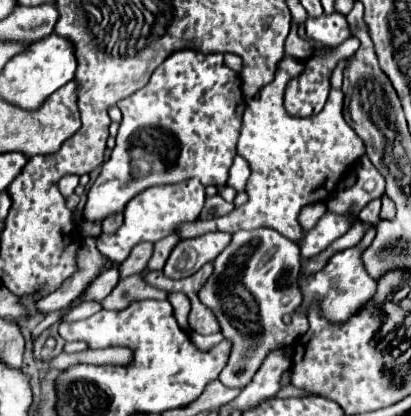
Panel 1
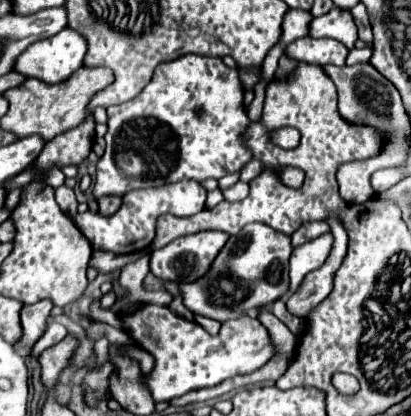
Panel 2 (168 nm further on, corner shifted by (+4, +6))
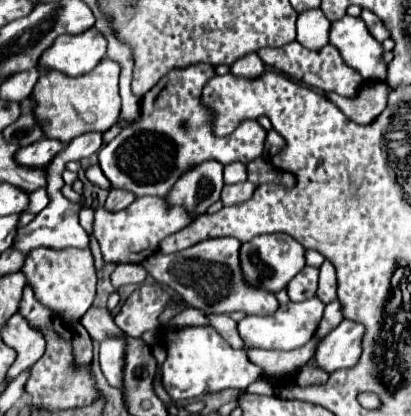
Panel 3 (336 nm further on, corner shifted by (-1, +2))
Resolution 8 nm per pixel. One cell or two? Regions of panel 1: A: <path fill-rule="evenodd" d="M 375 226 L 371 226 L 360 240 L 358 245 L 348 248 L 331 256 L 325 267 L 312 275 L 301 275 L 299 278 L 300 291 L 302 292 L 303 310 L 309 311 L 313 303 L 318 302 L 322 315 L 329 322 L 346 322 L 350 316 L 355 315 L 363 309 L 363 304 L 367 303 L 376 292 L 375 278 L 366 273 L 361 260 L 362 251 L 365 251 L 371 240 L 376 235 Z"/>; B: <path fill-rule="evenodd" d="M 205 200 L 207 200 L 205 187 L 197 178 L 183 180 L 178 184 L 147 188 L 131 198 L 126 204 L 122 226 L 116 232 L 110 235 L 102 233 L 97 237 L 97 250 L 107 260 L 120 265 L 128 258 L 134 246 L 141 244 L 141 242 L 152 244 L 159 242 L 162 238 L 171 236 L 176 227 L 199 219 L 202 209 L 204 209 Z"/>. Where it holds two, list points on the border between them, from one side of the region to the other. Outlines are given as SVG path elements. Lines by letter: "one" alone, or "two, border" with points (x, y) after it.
A: one
B: one

